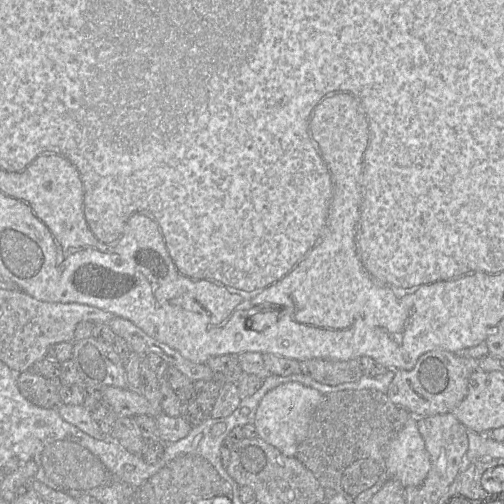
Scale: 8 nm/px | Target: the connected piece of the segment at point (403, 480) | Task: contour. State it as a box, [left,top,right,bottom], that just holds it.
[385,416,430,487]

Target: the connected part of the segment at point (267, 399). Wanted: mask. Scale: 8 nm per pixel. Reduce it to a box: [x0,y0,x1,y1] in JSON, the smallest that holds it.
[253,382,323,457]

